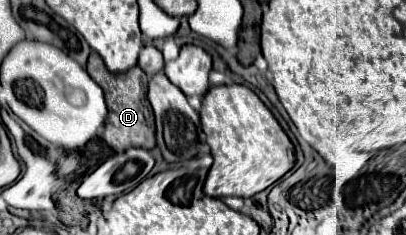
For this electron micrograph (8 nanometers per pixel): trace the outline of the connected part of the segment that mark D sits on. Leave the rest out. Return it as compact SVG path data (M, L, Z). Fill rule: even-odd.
M92 52L88 58L88 74L94 78L94 82L98 82L106 94L106 104L108 104L108 118L106 118L106 126L104 126L104 134L102 140L114 150L114 152L124 152L132 146L144 148L144 150L152 150L156 146L156 136L154 136L154 126L150 126L152 122L152 110L150 104L146 100L146 84L148 78L146 74L134 66L128 72L122 74L112 74L102 58Z

